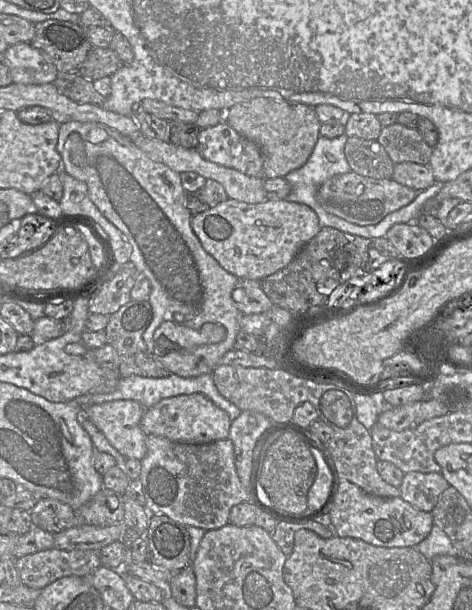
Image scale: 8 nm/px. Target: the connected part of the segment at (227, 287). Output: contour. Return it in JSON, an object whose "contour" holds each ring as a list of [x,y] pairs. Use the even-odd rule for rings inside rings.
{"contour":[[[71,121],[60,124],[57,150],[62,157],[62,170],[84,182],[88,187],[89,197],[100,212],[119,230],[132,245],[131,261],[139,273],[151,284],[149,302],[153,310],[153,319],[143,333],[143,340],[155,362],[170,373],[183,378],[212,374],[220,365],[224,354],[234,349],[235,340],[241,330],[242,313],[232,298],[237,288],[238,277],[226,271],[217,260],[208,254],[192,230],[192,214],[186,206],[186,194],[180,174],[163,163],[154,161],[143,152],[134,141],[110,128],[95,122]],[[162,322],[199,329],[206,323],[219,324],[225,329],[225,338],[216,344],[207,344],[195,349],[174,349],[163,356],[154,354],[154,333]]]}

